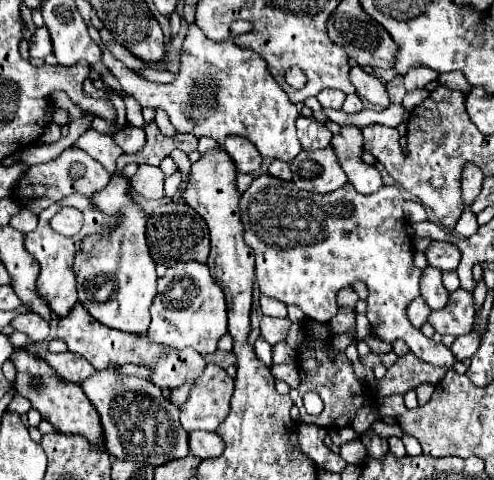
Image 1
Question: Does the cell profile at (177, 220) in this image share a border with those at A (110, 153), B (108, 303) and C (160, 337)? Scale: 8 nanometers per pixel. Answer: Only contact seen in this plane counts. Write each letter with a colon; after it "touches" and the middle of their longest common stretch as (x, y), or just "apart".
A: apart
B: touches (146, 242)
C: touches (188, 261)

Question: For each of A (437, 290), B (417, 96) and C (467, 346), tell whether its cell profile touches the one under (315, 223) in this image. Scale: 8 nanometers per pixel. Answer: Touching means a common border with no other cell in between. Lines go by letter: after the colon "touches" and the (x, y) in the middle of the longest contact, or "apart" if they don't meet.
A: touches (419, 282)
B: apart
C: touches (452, 354)

